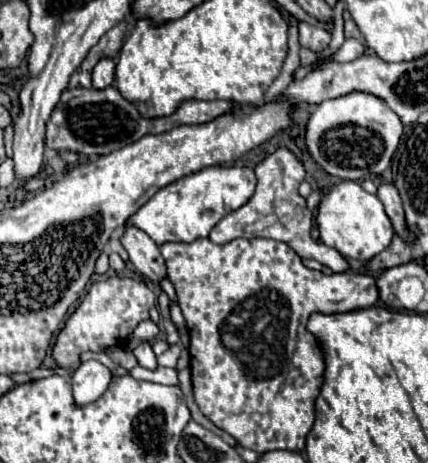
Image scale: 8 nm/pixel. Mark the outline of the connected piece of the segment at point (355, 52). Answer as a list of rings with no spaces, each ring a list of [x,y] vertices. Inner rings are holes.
[[[345,39],[343,45],[333,53],[331,61],[337,61],[337,63],[347,63],[347,61],[353,61],[357,59],[359,55],[365,53],[365,43],[361,39]]]

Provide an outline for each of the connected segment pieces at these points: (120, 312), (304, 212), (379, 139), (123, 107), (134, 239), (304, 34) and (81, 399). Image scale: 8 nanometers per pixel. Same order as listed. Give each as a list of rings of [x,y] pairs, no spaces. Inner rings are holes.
[[[111,275],[103,281],[95,281],[57,335],[57,341],[51,349],[55,365],[73,371],[81,363],[79,357],[85,351],[99,353],[113,347],[125,347],[127,337],[135,331],[135,327],[141,321],[149,319],[149,309],[155,307],[155,301],[157,301],[155,293],[139,279]]]
[[[279,147],[277,151],[267,155],[261,163],[255,165],[255,177],[257,177],[257,187],[251,199],[237,211],[231,211],[229,215],[225,215],[211,229],[209,239],[213,243],[229,243],[237,237],[267,237],[267,239],[287,243],[299,257],[315,259],[321,265],[327,265],[331,271],[339,271],[339,273],[347,271],[349,263],[343,259],[343,255],[339,255],[339,251],[327,245],[317,245],[309,235],[313,227],[313,213],[307,209],[305,197],[301,197],[297,191],[299,183],[305,179],[305,169],[301,161],[287,147]],[[257,221],[263,221],[263,229],[253,233],[255,231],[253,227]]]
[[[353,91],[317,105],[307,123],[307,147],[313,159],[333,177],[361,181],[381,175],[395,153],[403,133],[397,113],[375,95]]]
[[[109,85],[105,89],[83,89],[83,87],[65,89],[61,93],[57,107],[53,109],[53,115],[49,117],[45,145],[57,151],[73,151],[83,155],[107,155],[111,151],[117,151],[129,145],[129,139],[137,141],[149,133],[165,133],[179,125],[207,123],[231,109],[233,109],[233,101],[185,101],[177,107],[175,113],[167,117],[147,119],[137,111],[133,103],[121,97],[115,85]]]
[[[125,223],[123,235],[121,235],[121,245],[141,275],[145,275],[153,281],[159,281],[161,277],[167,275],[165,261],[159,253],[159,247],[153,243],[153,239],[149,239],[149,235],[145,235],[145,231]]]
[[[299,23],[299,43],[301,43],[301,47],[321,51],[331,43],[331,35],[329,35],[329,31],[325,31],[321,27],[313,27],[309,23]]]
[[[95,359],[83,361],[73,371],[71,383],[73,383],[73,399],[77,407],[85,407],[97,401],[105,393],[105,389],[111,383],[111,371]]]

